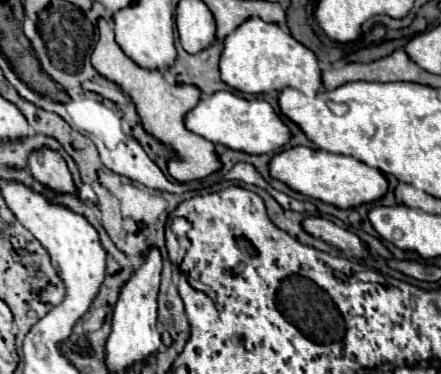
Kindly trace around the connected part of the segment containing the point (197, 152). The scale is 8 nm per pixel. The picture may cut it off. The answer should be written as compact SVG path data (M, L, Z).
M104 19L98 21L98 29L100 29L100 39L98 39L98 43L92 51L92 65L100 75L104 75L106 79L118 83L132 97L132 101L138 109L138 115L142 119L144 129L176 151L178 159L168 163L168 173L176 181L192 181L192 179L202 179L202 177L218 171L220 161L216 157L214 145L210 141L202 139L200 135L190 133L184 127L184 115L198 103L200 91L194 85L182 85L182 87L180 85L170 85L160 71L150 71L150 69L144 69L144 67L136 65L118 47L118 43L114 39L114 31Z

